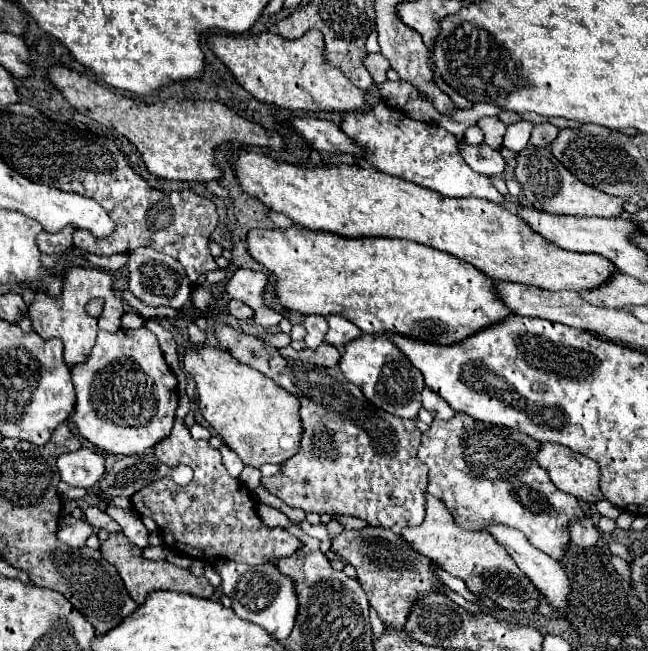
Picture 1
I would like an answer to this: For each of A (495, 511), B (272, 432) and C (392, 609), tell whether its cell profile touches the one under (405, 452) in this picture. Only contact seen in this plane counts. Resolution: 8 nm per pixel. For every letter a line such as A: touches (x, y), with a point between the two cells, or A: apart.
A: touches (423, 461)
B: touches (281, 387)
C: touches (384, 528)

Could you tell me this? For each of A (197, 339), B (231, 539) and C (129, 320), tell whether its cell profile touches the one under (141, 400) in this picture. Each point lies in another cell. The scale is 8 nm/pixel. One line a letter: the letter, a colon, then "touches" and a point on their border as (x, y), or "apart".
A: apart
B: touches (168, 435)
C: touches (131, 328)

